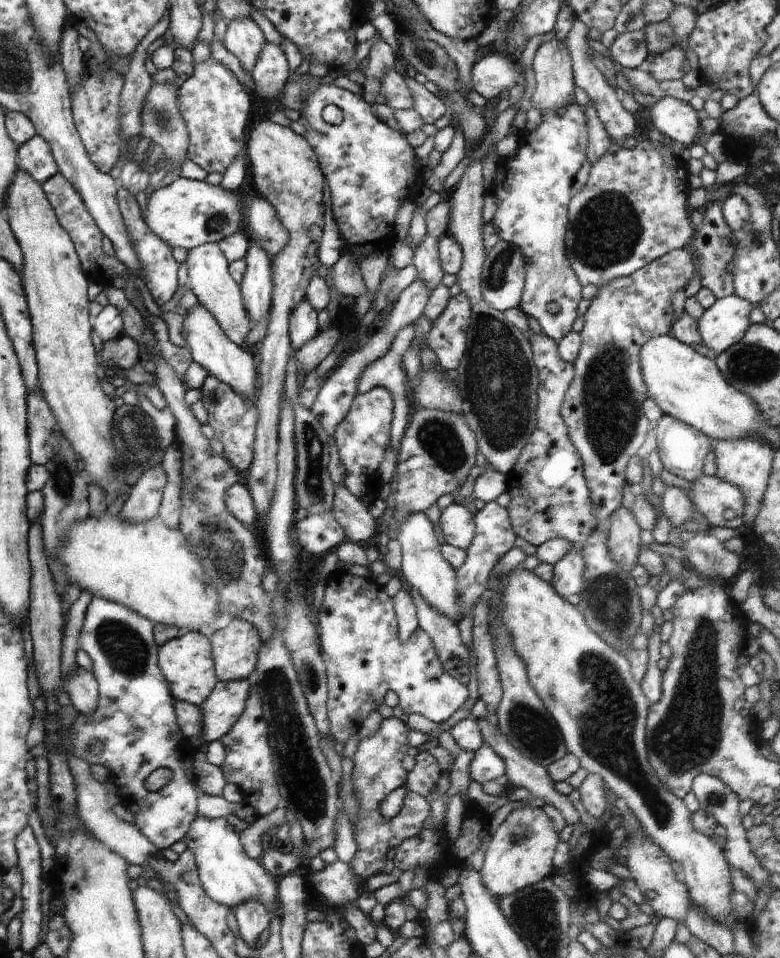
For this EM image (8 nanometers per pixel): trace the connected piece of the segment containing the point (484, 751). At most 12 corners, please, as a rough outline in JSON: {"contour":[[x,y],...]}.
{"contour":[[486,744],[475,752],[471,780],[503,781],[504,760]]}

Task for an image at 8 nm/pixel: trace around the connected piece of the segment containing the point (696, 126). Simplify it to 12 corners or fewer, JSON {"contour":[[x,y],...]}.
{"contour":[[671,96],[650,109],[664,137],[685,146],[702,138],[698,112]]}

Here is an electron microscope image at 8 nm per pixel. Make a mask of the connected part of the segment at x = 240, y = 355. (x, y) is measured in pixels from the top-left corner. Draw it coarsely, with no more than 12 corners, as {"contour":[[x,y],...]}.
{"contour":[[198,304],[181,336],[192,358],[246,402],[257,396],[257,359]]}

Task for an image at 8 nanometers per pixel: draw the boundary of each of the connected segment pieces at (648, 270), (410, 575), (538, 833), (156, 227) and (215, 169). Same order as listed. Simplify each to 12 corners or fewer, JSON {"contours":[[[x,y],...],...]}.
{"contours":[[[691,244],[598,288],[561,412],[598,523],[645,442],[640,348]],[[423,512],[398,523],[398,573],[440,614],[462,620],[458,578]],[[543,807],[511,811],[480,868],[504,896],[552,877],[560,834]],[[180,177],[143,213],[173,248],[242,231],[238,196]],[[211,57],[180,83],[187,158],[224,174],[245,140],[250,91]]]}

